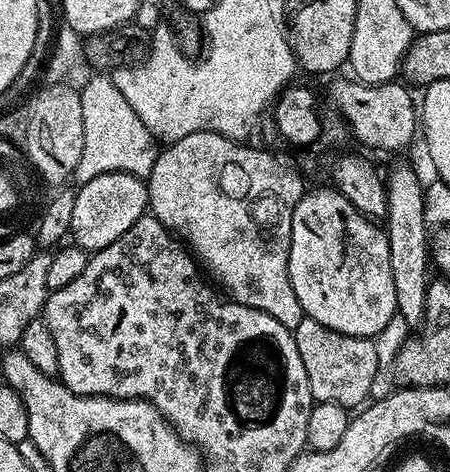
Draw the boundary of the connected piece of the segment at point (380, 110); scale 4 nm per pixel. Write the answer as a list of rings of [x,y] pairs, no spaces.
[[[357,79],[349,80],[336,82],[330,89],[330,97],[360,144],[370,149],[402,149],[413,139],[414,133],[416,137],[420,113],[405,84],[366,85]]]

